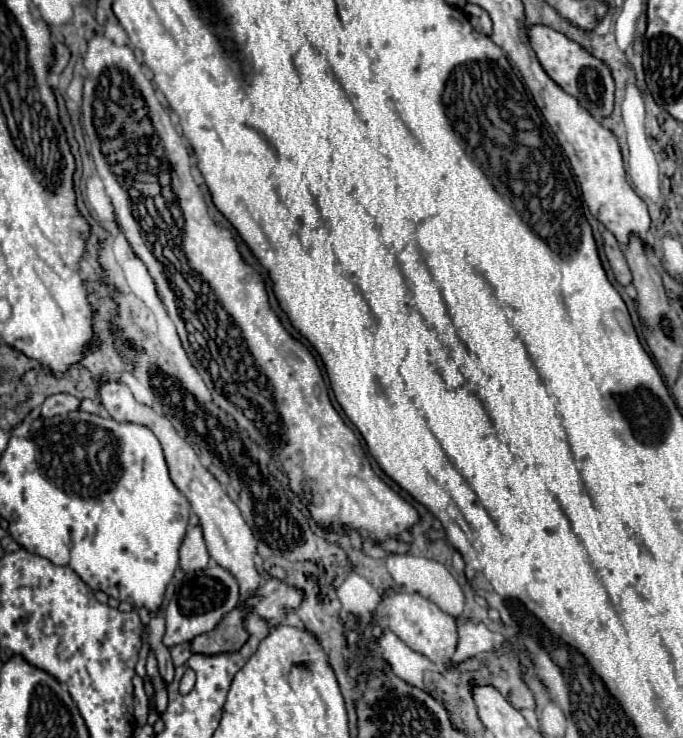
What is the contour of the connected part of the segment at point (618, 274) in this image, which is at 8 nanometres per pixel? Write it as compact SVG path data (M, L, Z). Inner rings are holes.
M603 231L603 239L605 239L605 255L611 263L611 269L615 273L615 279L621 283L621 285L629 285L631 283L631 271L629 271L629 265L627 265L627 259L617 243L617 239L609 233L609 231Z

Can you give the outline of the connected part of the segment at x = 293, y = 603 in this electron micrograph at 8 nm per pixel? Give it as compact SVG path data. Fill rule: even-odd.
M281 579L265 581L257 593L247 601L245 609L255 609L272 627L288 624L305 630L304 622L296 610L303 603L303 591L299 587L287 585Z

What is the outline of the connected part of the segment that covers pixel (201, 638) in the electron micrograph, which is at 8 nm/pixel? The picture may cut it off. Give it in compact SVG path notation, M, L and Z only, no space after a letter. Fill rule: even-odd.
M235 607L235 611L223 617L223 621L219 623L219 627L215 627L215 631L197 635L191 645L193 653L211 655L211 653L223 653L223 651L237 651L247 641L243 615L245 615L245 609Z

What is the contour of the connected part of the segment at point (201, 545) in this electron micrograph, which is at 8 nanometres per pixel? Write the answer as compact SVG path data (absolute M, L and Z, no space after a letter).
M193 527L193 529L187 531L183 545L179 549L179 555L181 555L181 569L185 573L199 571L199 569L207 567L209 553L207 553L207 547L205 547L205 541L203 541L201 527Z

